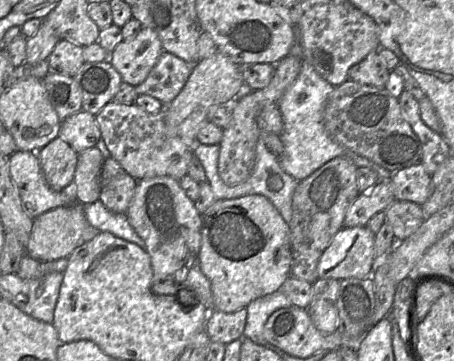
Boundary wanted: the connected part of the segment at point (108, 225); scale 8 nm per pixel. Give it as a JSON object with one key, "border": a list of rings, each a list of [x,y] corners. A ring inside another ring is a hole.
{"border":[[[97,200],[91,204],[81,204],[91,226],[100,232],[109,232],[116,237],[132,242],[145,250],[144,241],[130,225],[125,213],[114,213]]]}

